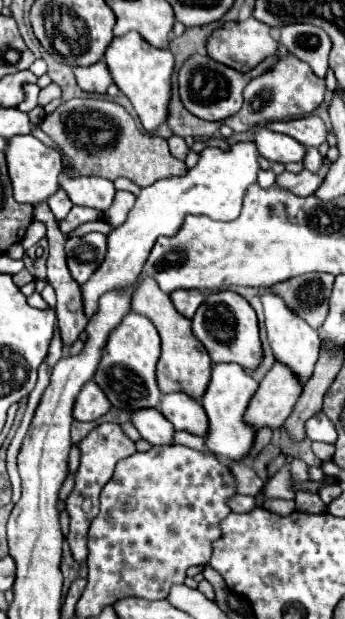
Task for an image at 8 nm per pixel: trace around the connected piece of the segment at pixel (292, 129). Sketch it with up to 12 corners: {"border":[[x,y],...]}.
{"border":[[318,115],[266,123],[304,147],[320,147],[328,137]]}

